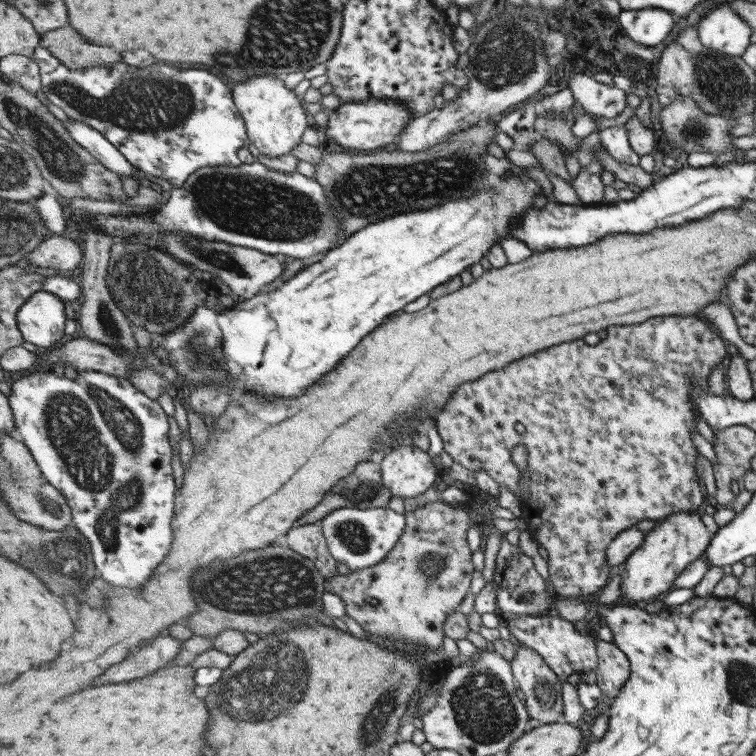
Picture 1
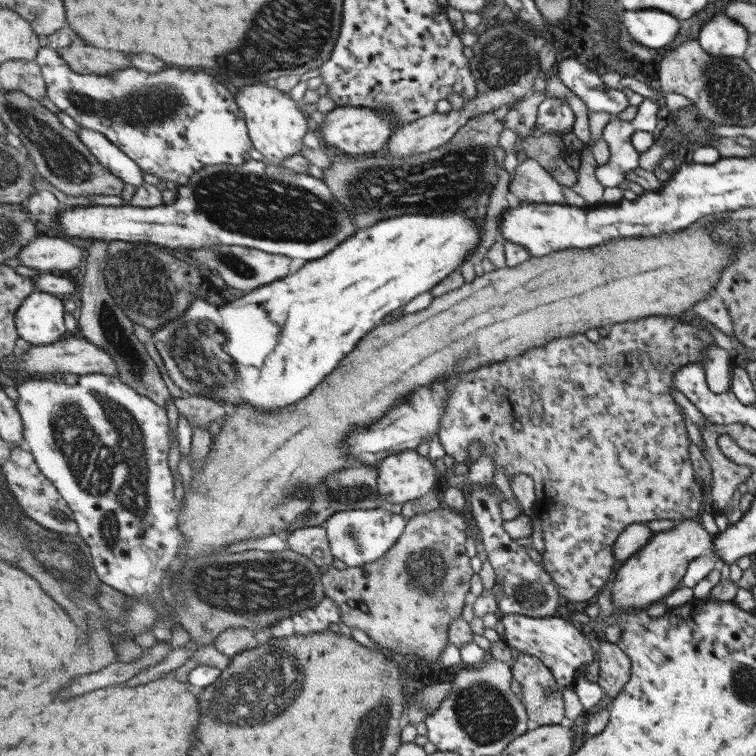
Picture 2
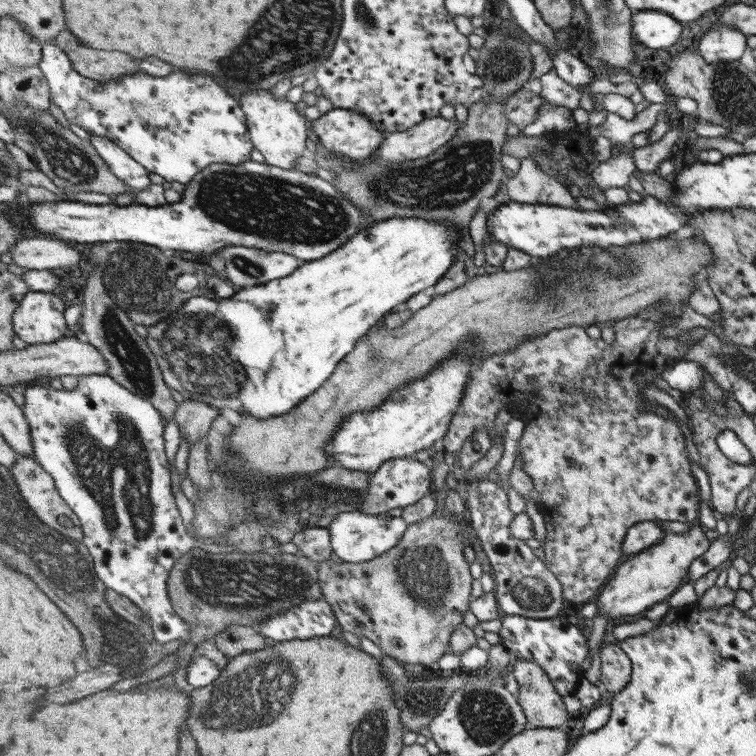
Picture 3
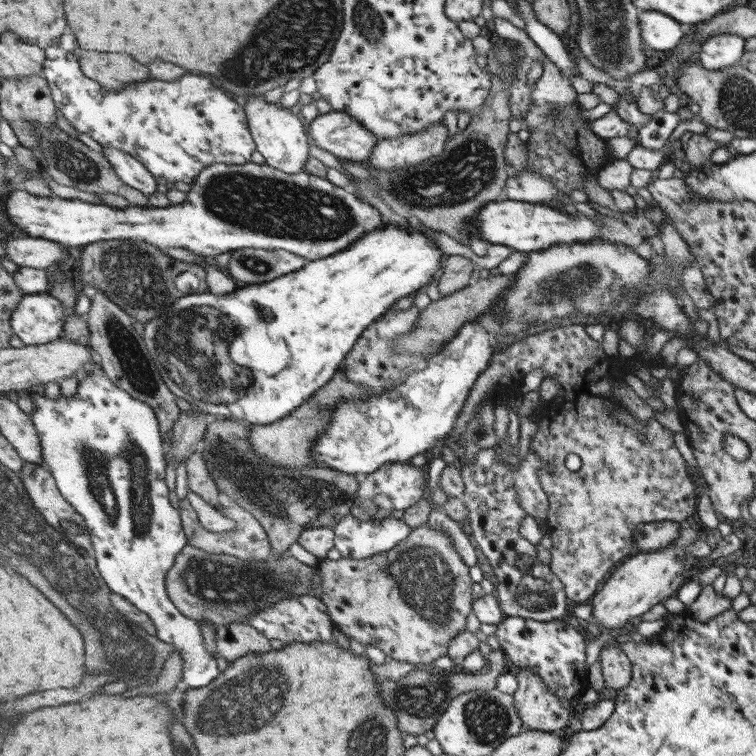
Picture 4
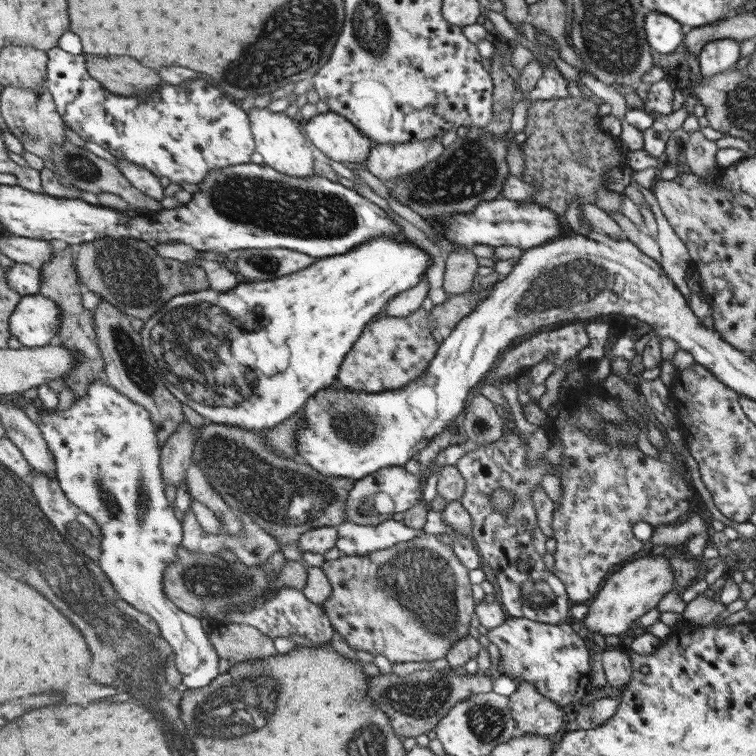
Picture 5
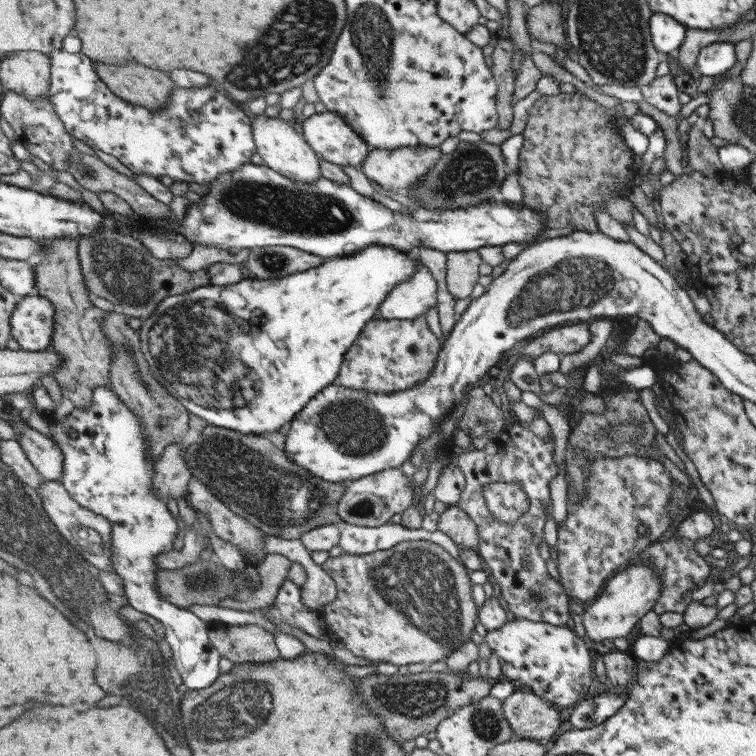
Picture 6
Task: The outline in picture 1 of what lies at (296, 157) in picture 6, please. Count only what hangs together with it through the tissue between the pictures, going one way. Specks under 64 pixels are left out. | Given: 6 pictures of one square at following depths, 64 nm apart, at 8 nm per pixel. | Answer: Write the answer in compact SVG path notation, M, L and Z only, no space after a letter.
M261 76L253 78L253 82L245 82L233 86L235 102L247 120L249 136L253 146L267 158L287 158L291 152L301 144L303 134L309 126L313 126L311 116L305 112L305 104L297 96L295 90L285 88L283 80L275 76Z

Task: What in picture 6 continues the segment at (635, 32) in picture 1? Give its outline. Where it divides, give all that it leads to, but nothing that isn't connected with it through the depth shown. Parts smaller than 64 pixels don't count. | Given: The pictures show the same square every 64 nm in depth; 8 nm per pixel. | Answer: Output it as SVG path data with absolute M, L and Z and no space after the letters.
M653 14L651 22L649 22L649 34L651 34L651 42L653 48L661 54L675 54L679 50L679 46L685 40L685 28L675 22L673 18L667 18L665 14Z

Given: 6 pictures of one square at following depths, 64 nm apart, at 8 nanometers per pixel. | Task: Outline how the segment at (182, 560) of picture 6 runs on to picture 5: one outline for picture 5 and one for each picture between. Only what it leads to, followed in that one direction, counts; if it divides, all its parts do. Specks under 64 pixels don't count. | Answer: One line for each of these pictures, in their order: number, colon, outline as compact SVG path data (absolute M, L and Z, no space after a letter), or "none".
5: M189 512L187 518L185 518L185 522L183 522L183 542L181 542L181 546L187 548L191 554L199 554L199 552L203 552L203 554L217 554L221 548L233 548L233 552L239 556L239 560L241 560L245 566L249 566L249 568L251 568L251 566L263 566L273 554L281 552L289 562L299 562L299 564L303 564L303 566L309 570L309 582L307 582L307 588L305 588L303 592L305 592L305 596L307 596L313 604L325 606L325 604L335 596L333 580L327 576L327 572L325 572L323 568L307 566L307 564L305 564L305 558L303 558L303 556L305 556L307 552L303 552L303 546L301 546L299 542L281 542L281 540L277 540L275 536L269 536L267 532L263 532L247 514L237 512L237 516L243 520L243 524L247 524L247 534L245 534L243 538L221 536L221 534L217 534L217 536L207 534L207 532L203 532L203 530L199 528L197 520L193 518L193 512Z

